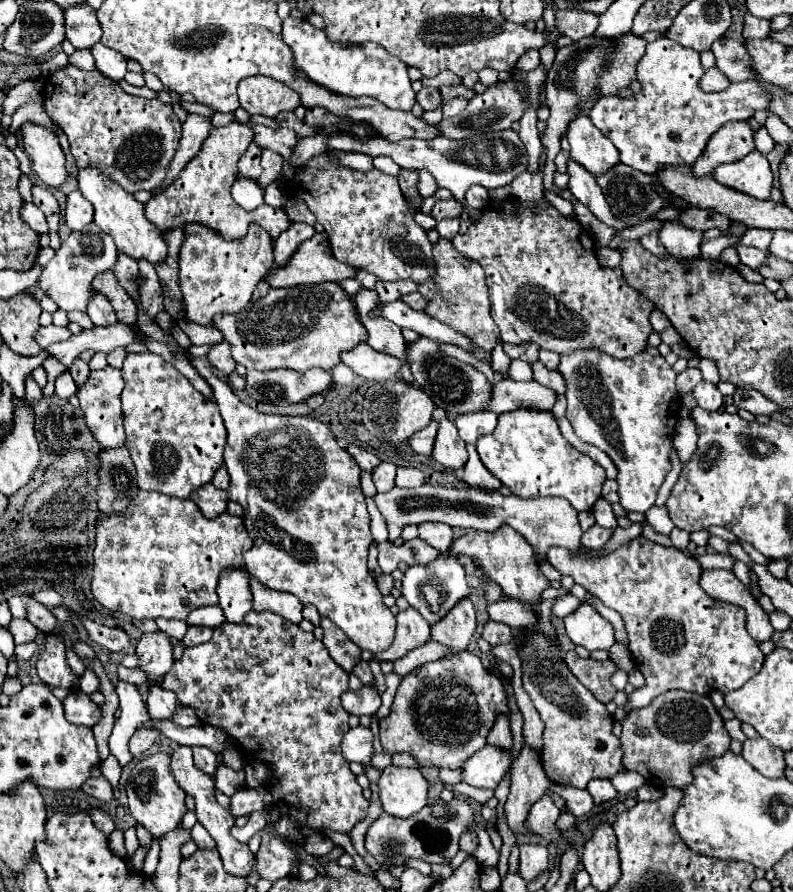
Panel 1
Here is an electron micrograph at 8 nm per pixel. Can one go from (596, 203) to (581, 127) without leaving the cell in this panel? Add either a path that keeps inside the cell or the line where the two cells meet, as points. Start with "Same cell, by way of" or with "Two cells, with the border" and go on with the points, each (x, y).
Two cells, with the border (571, 157), (572, 160), (583, 165), (596, 178)

